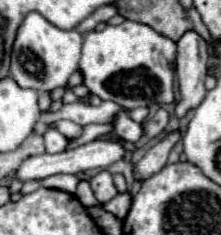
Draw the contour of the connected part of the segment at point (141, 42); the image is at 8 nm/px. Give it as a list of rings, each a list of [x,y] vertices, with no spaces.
[[[124,20],[118,26],[106,24],[104,28],[84,34],[82,60],[78,70],[82,72],[82,84],[90,94],[102,100],[114,100],[132,110],[138,106],[172,104],[172,62],[176,60],[176,44],[146,24]]]

